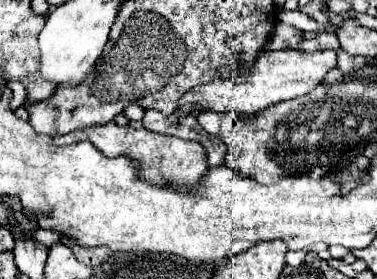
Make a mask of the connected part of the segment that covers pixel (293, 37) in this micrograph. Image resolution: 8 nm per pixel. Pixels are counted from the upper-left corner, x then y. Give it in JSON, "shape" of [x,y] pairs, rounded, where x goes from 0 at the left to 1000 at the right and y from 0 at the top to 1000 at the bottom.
{"shape":[[[735,82],[729,104],[719,111],[714,154],[703,161],[703,183],[756,176],[767,161],[788,161],[788,154],[798,154],[798,133],[804,133],[804,118],[793,104],[767,97],[767,90],[751,90],[751,82]]]}

